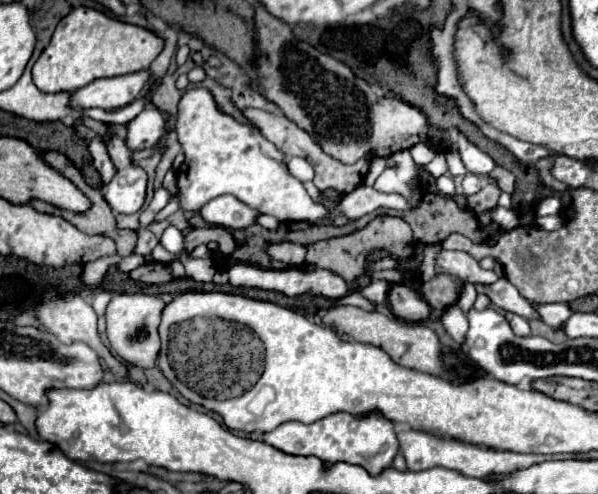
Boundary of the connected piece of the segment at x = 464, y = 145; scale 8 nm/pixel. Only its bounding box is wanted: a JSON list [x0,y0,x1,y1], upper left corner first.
[457,134,495,176]

